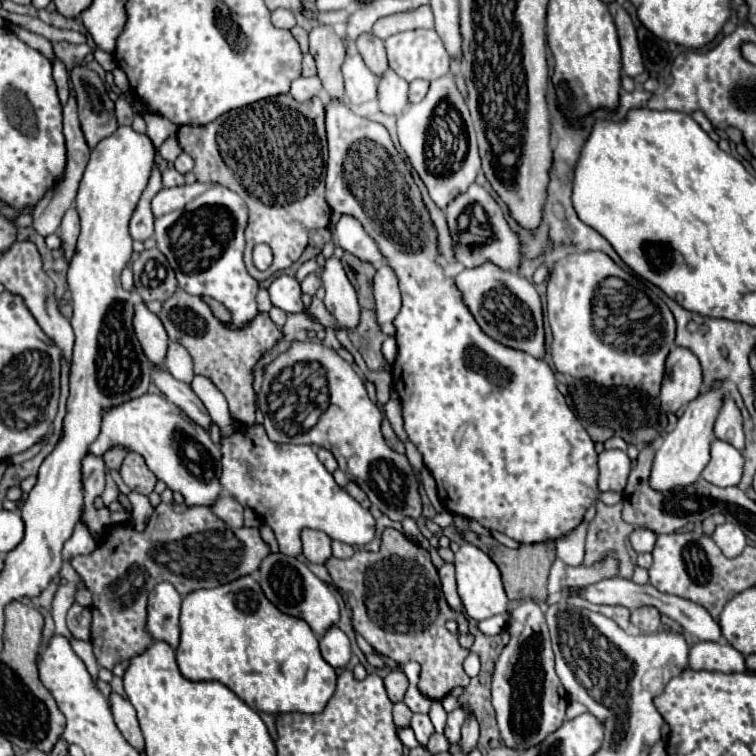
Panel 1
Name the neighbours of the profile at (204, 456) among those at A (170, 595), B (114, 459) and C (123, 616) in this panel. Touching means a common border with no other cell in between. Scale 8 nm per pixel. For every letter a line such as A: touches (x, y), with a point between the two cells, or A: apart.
A: apart
B: touches (114, 447)
C: touches (198, 505)

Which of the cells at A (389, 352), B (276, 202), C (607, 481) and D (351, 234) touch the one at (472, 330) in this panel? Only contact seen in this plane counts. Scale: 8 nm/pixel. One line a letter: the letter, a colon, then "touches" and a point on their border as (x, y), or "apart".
A: touches (397, 348)
B: touches (326, 136)
C: touches (598, 473)
D: touches (368, 234)

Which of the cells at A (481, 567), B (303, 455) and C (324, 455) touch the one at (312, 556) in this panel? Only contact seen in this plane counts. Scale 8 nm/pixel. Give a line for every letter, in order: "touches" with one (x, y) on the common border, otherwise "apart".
A: apart
B: touches (312, 529)
C: apart

